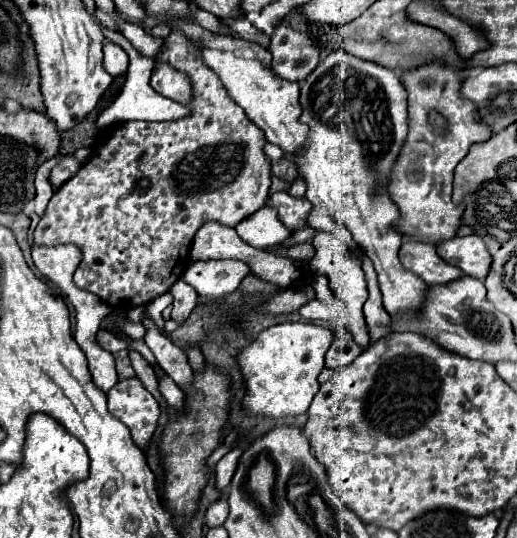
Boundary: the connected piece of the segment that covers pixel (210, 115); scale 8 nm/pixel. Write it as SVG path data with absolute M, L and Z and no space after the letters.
M173 30L165 38L155 60L171 62L177 70L187 72L193 82L193 100L189 104L193 116L177 122L129 120L109 126L101 142L97 140L93 146L87 164L51 196L33 232L33 240L39 246L77 244L83 250L83 260L73 276L75 286L99 296L111 308L133 310L133 306L147 306L157 296L169 292L179 276L183 276L189 264L191 240L205 222L213 220L235 228L243 218L267 204L271 186L271 164L263 154L267 140L229 98L217 74L199 58L197 44L179 30Z

